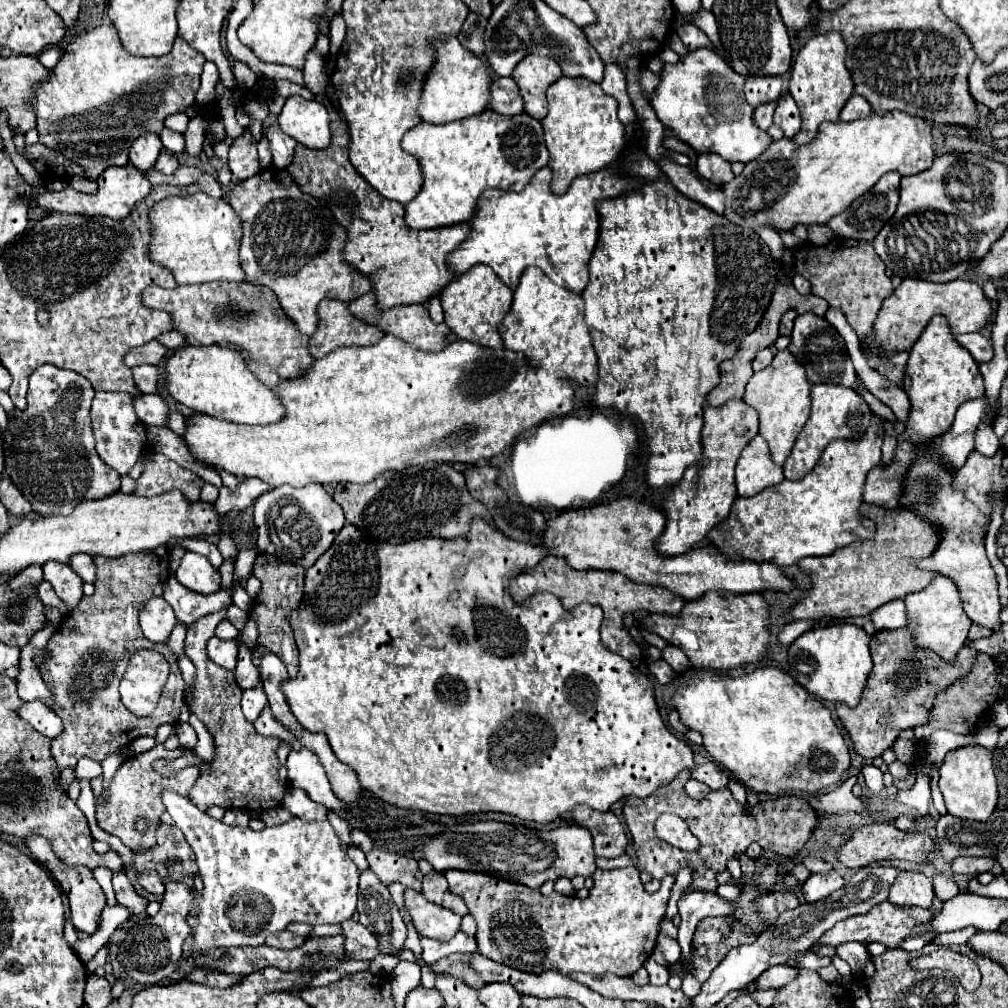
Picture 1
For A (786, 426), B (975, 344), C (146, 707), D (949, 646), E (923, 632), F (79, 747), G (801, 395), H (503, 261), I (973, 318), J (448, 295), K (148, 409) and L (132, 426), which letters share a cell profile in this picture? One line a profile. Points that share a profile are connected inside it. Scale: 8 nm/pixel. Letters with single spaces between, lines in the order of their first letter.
A G
B
C
D E
F
H
I
J
K
L

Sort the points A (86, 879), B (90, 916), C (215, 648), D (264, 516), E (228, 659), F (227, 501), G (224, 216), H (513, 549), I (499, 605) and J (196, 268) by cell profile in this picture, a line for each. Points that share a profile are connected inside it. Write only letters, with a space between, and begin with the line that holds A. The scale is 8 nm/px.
A B
C E
D
F
G J
H I

